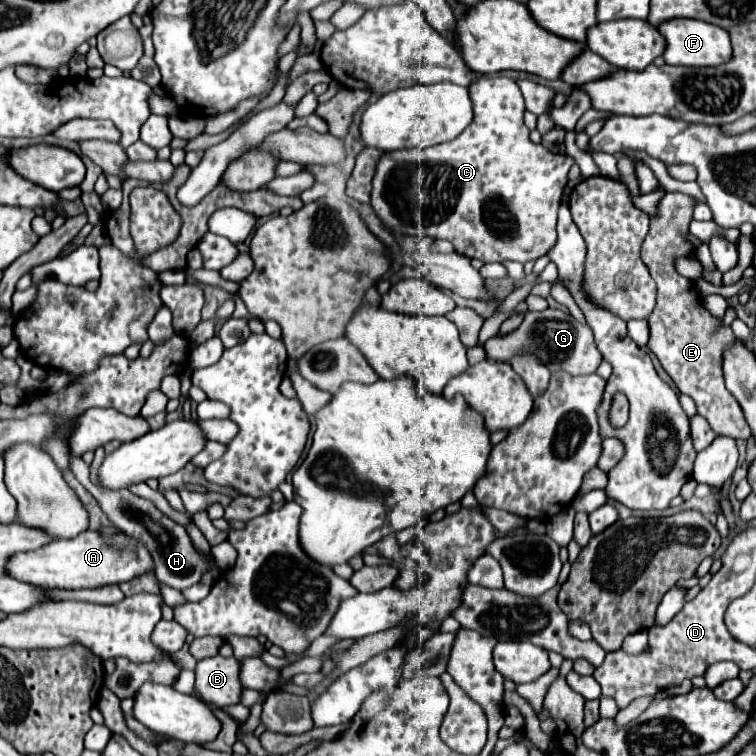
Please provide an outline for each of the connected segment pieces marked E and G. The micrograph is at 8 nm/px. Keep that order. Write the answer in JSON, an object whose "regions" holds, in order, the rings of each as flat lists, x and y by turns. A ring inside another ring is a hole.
{"regions":[[[668,193,660,199,656,215,650,217,650,231,642,245,642,261,658,285,658,303,648,317,648,349,658,357,660,365,672,377,678,391,694,399,698,413,710,423,716,435,748,439,750,427,738,401,726,389,722,375,722,353,726,347,736,343,736,337,730,327,722,323,722,319,714,317,702,305,694,283,676,271,676,259,694,253,694,245,688,239,692,207,694,197,684,193]],[[560,309,546,311,528,311,518,329,508,335,494,335,484,343,486,357,498,363,510,363,514,355,532,353,536,359,542,359,550,371,566,371,568,375,590,375,602,363,602,355,594,345,592,331,588,325,578,323,570,313]]]}

